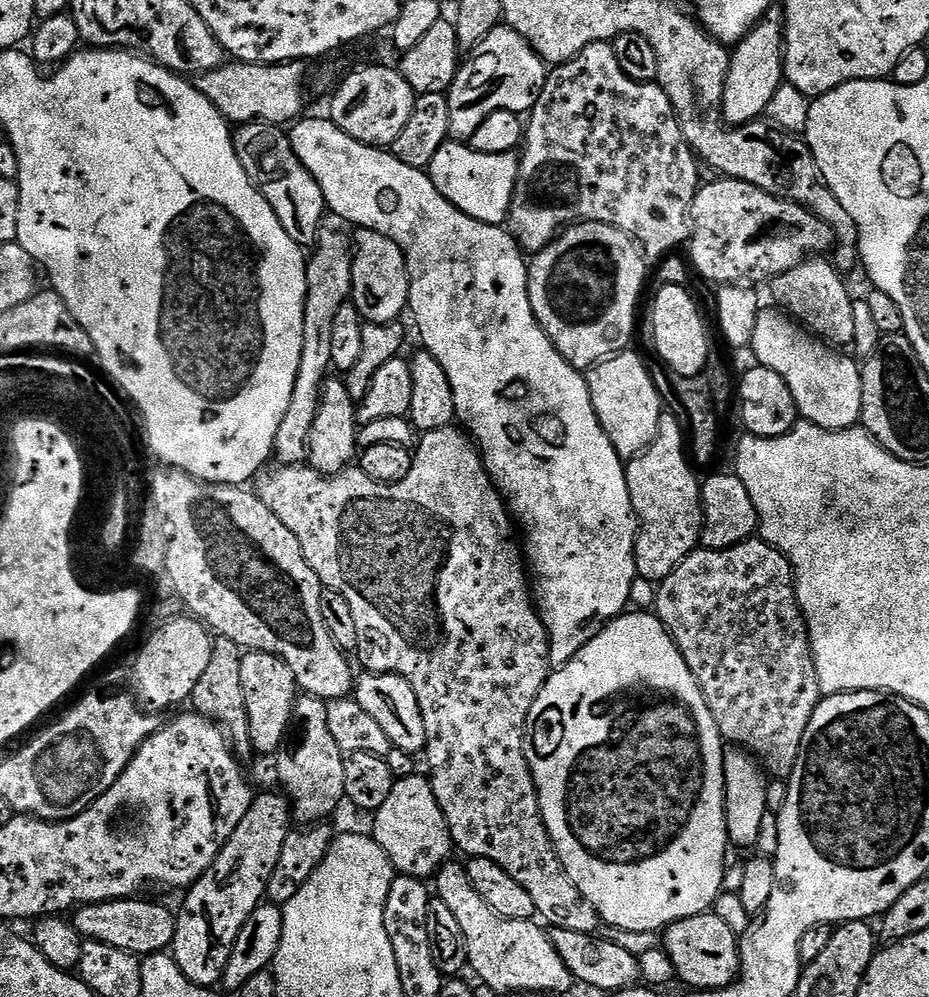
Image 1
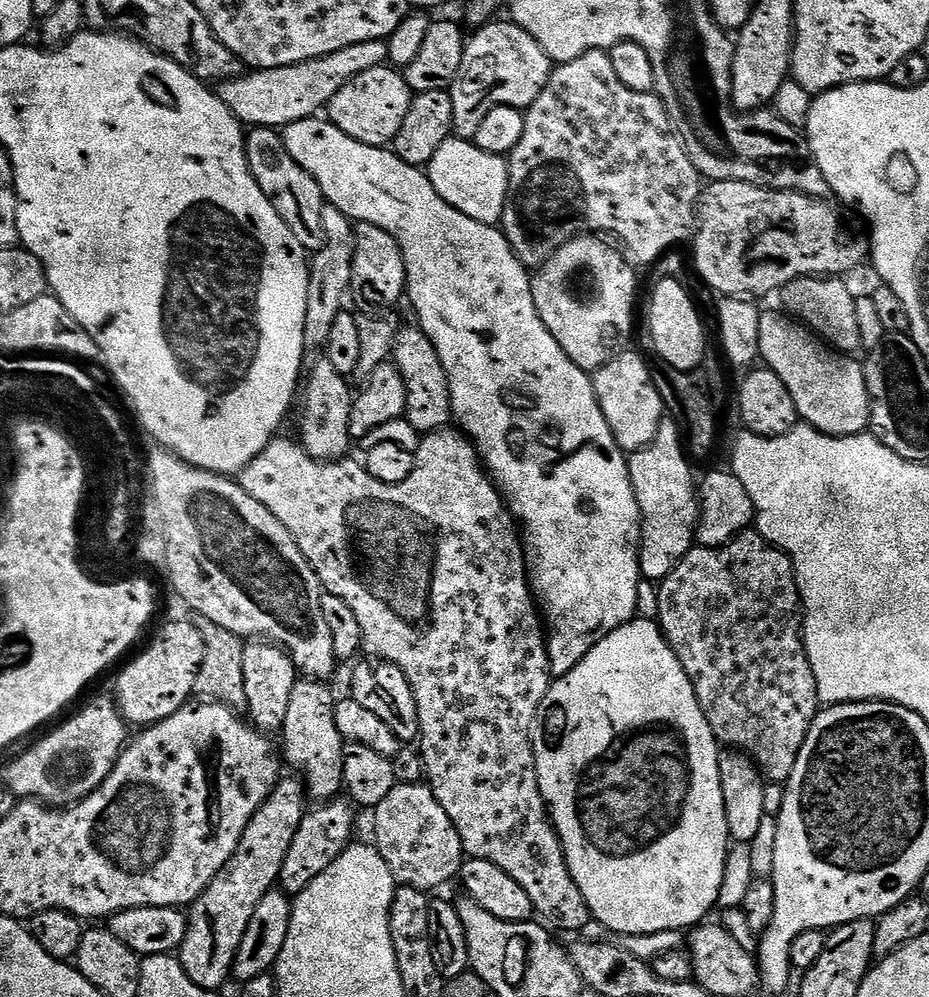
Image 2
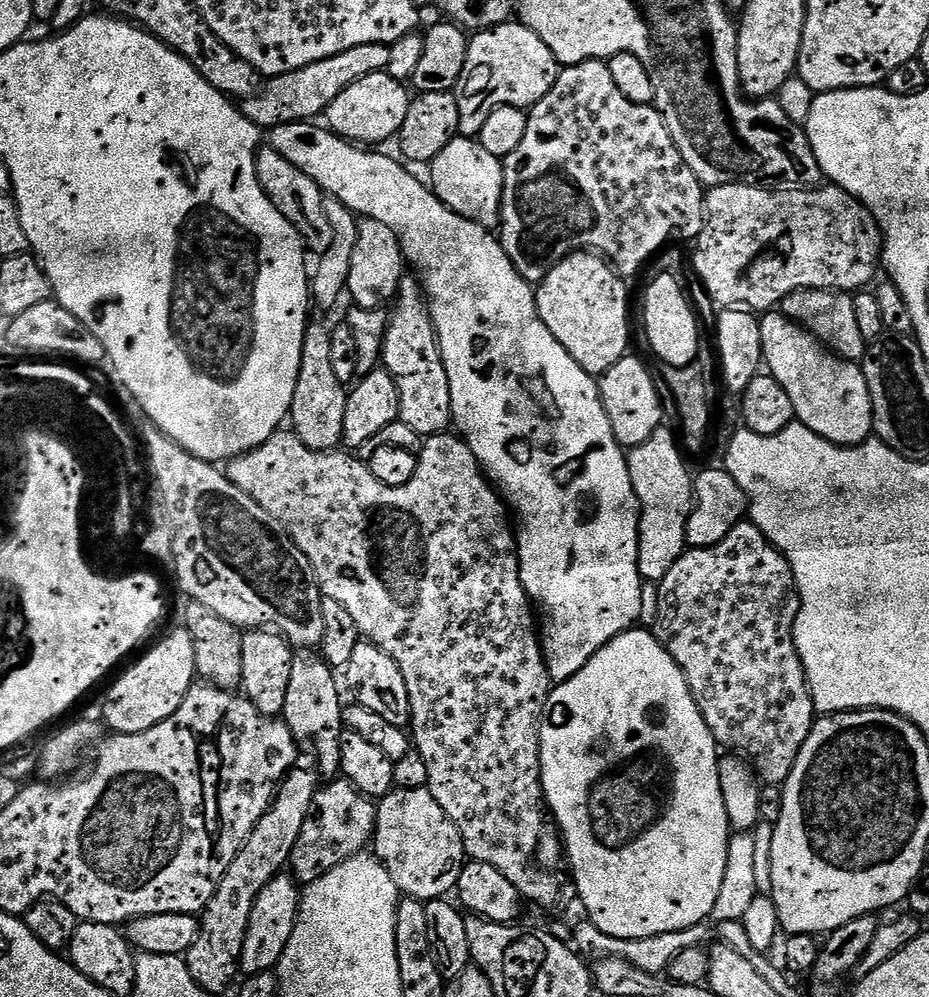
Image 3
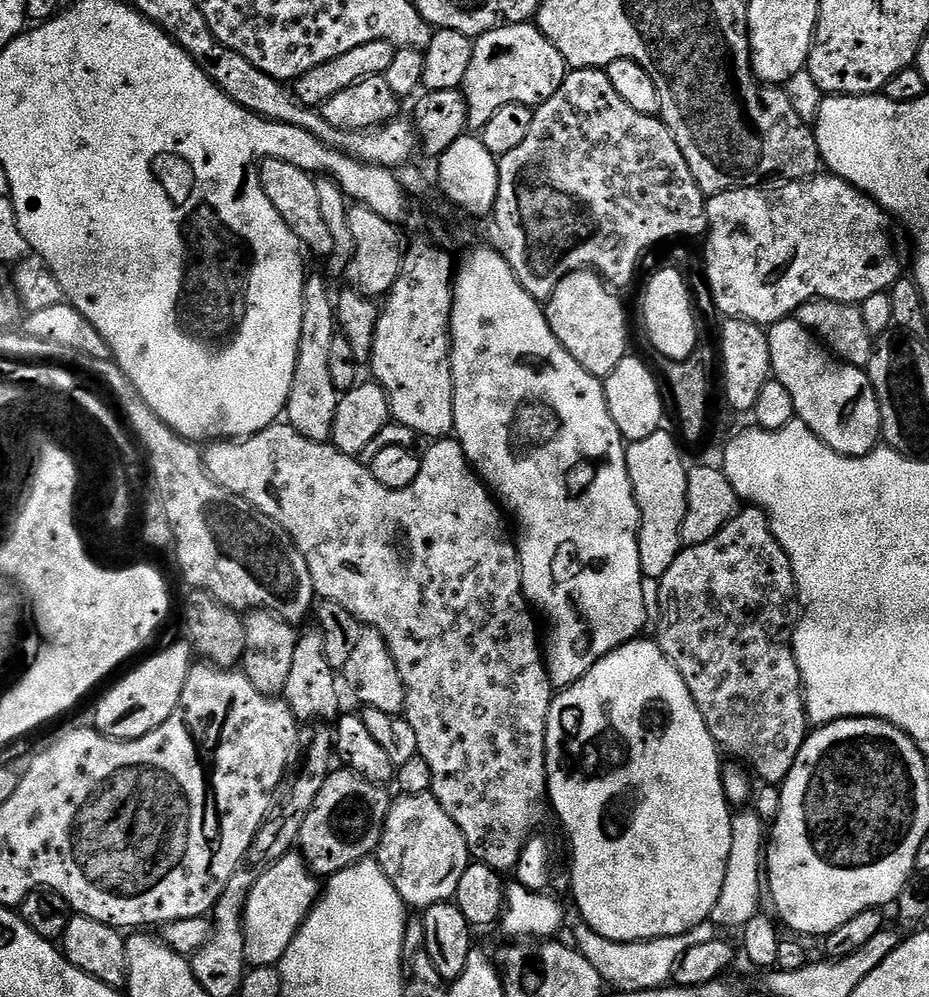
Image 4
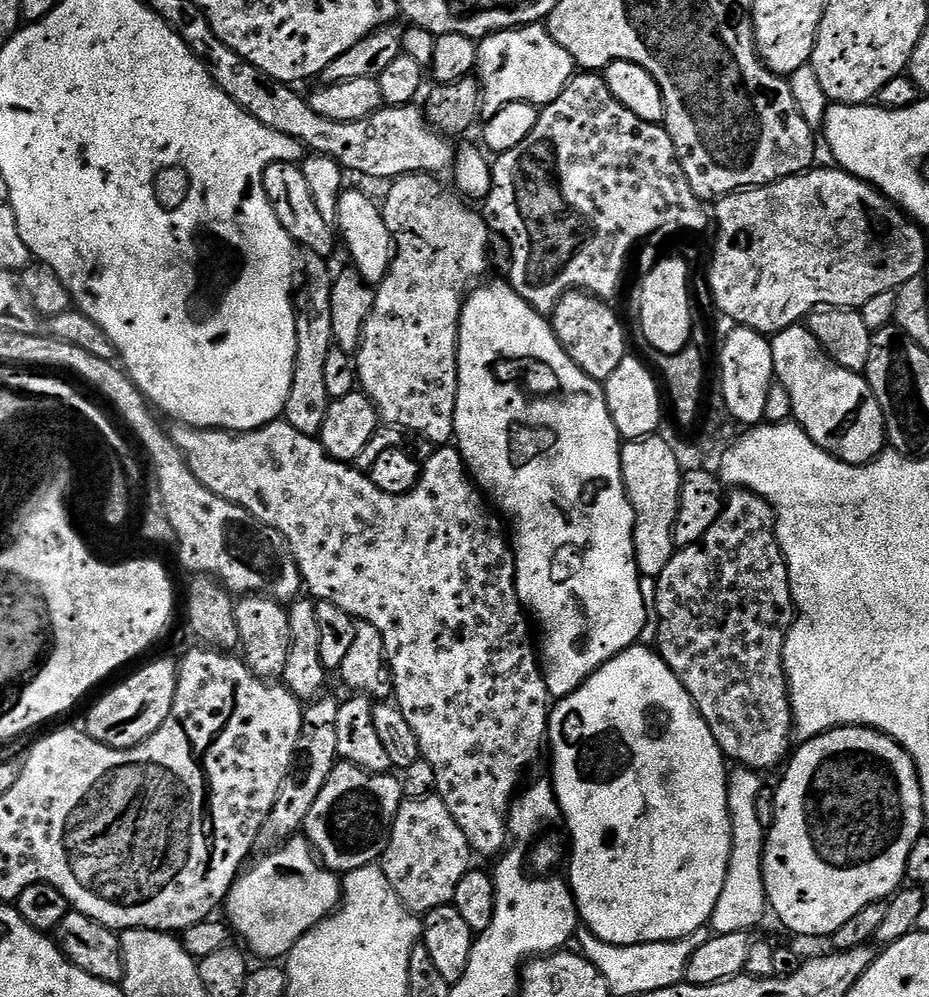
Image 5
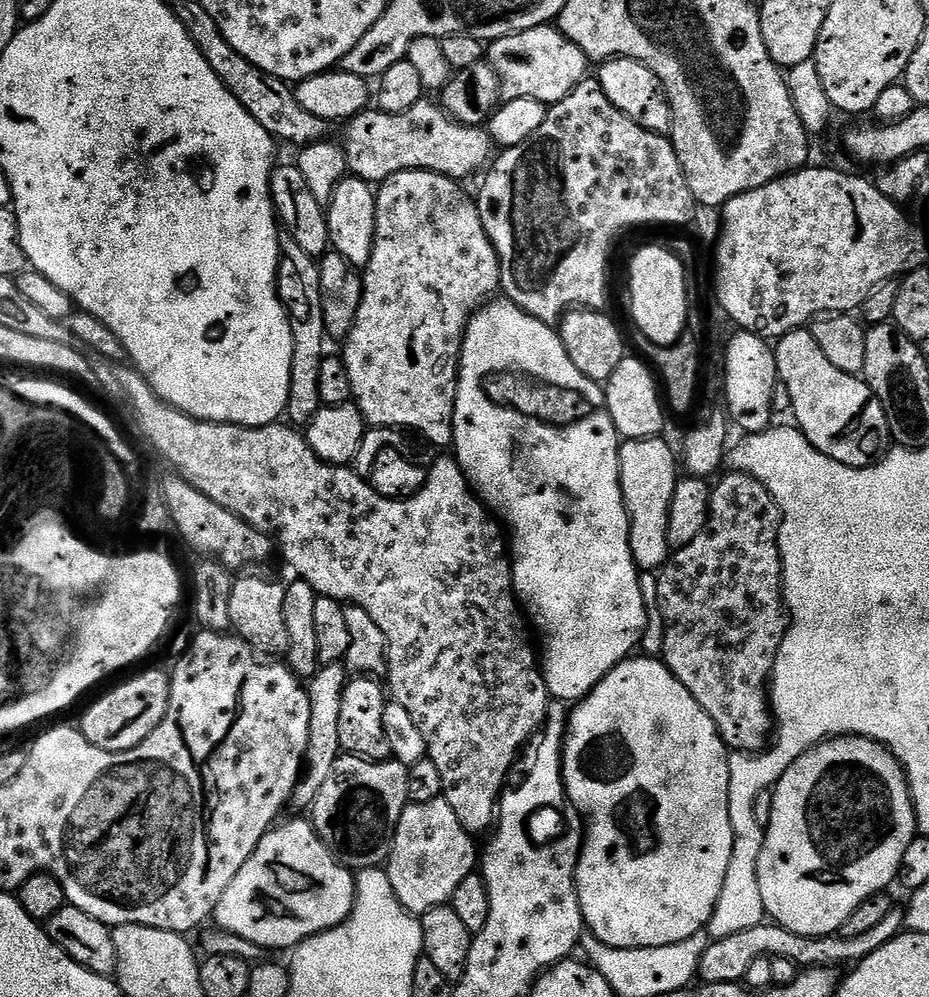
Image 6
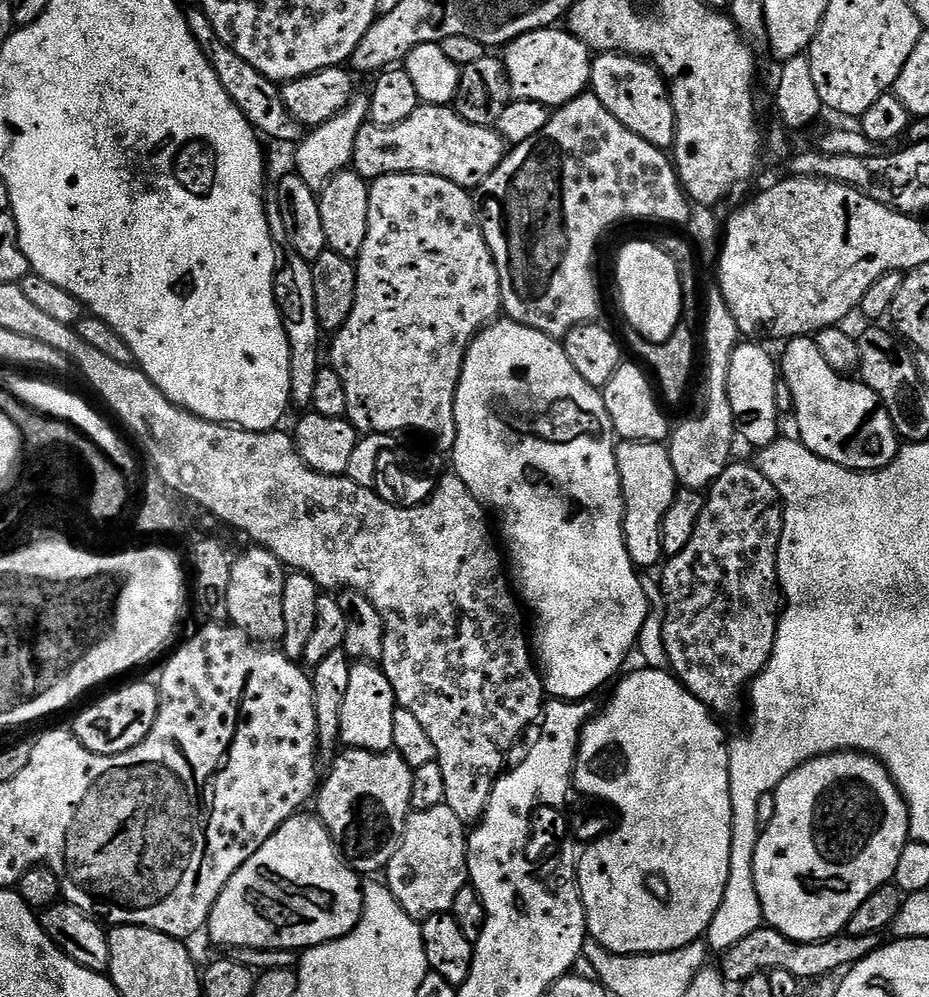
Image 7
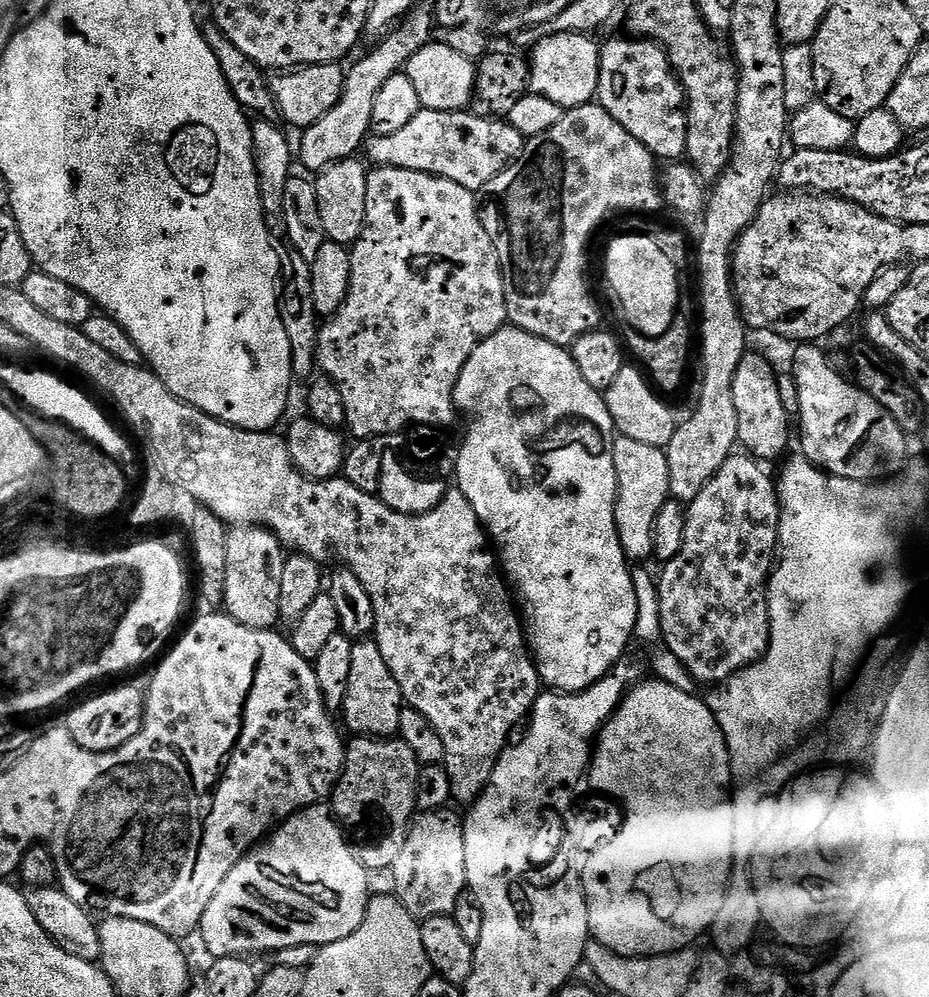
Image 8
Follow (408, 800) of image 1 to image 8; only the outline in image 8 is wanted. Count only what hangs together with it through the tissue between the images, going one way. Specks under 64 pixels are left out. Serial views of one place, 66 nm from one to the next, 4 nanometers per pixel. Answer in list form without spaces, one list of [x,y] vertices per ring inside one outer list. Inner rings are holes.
[[[452,810],[417,815],[408,829],[406,846],[390,869],[395,896],[423,922],[435,916],[451,916],[458,898],[468,888],[464,822]]]

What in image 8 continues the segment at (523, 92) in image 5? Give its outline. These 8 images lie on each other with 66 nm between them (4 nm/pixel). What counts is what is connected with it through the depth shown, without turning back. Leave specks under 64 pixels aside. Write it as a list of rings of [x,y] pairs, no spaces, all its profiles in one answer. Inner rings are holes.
[[[553,31],[551,35],[541,35],[530,49],[531,91],[550,98],[550,102],[565,110],[593,103],[597,99],[601,45],[583,32]]]

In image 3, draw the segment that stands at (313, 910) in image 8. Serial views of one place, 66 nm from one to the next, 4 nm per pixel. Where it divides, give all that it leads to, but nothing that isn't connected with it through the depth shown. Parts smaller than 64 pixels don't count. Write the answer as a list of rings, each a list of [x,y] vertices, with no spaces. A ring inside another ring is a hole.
[[[288,874],[275,876],[262,890],[262,894],[258,894],[250,914],[246,938],[242,942],[242,954],[238,965],[239,971],[245,977],[257,976],[260,972],[271,972],[279,965],[286,950],[286,942],[290,942],[296,911],[300,908],[301,895],[301,889],[295,879]]]

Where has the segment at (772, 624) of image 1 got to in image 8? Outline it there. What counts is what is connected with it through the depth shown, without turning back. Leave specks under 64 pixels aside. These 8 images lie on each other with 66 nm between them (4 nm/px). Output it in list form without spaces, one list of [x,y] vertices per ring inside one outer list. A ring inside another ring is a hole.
[[[734,454],[728,459],[728,461],[722,466],[722,470],[718,470],[718,474],[714,478],[710,478],[710,482],[706,482],[706,486],[702,486],[702,494],[698,494],[698,498],[694,498],[687,505],[684,517],[686,518],[686,530],[684,531],[684,541],[682,542],[682,550],[678,550],[678,554],[674,559],[667,561],[663,565],[664,573],[659,573],[658,576],[658,587],[660,589],[660,635],[662,637],[663,647],[668,648],[674,654],[674,658],[678,658],[678,662],[682,662],[682,666],[686,666],[686,670],[692,675],[693,681],[697,685],[708,684],[707,686],[720,686],[723,685],[724,681],[736,672],[741,672],[743,668],[749,668],[751,664],[757,664],[758,661],[766,655],[768,652],[768,643],[770,642],[770,610],[768,609],[768,581],[771,577],[772,570],[774,567],[774,561],[778,555],[778,541],[780,538],[780,497],[778,495],[777,485],[770,477],[764,473],[765,465],[761,461],[753,458],[751,455]]]

